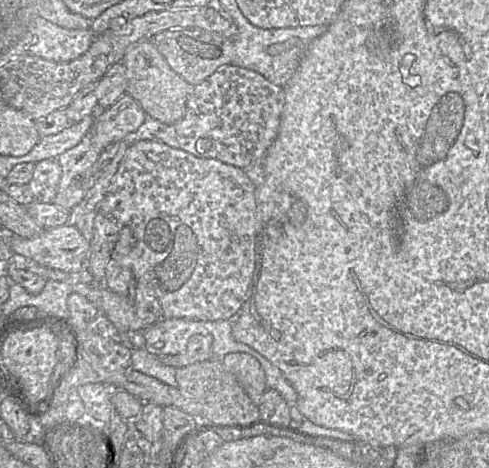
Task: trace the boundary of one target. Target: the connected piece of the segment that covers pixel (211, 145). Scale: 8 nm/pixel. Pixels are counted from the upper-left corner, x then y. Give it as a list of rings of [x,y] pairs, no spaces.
[[[227,64],[193,87],[183,118],[171,125],[163,124],[155,139],[197,157],[217,159],[243,169],[255,163],[262,163],[278,134],[283,106],[283,87],[275,85],[256,71]]]

